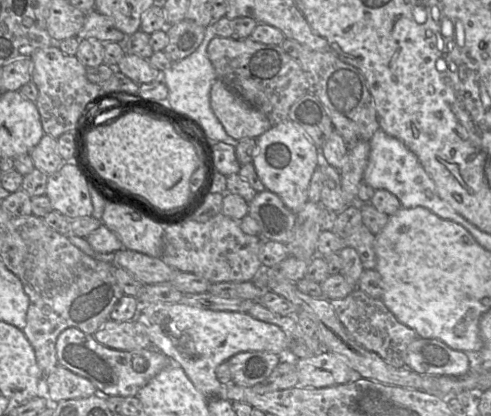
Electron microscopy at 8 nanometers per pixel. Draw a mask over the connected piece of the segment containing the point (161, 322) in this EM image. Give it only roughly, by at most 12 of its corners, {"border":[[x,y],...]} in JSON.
{"border":[[141,305],[152,348],[207,398],[247,351],[286,357],[280,327],[249,313]]}

